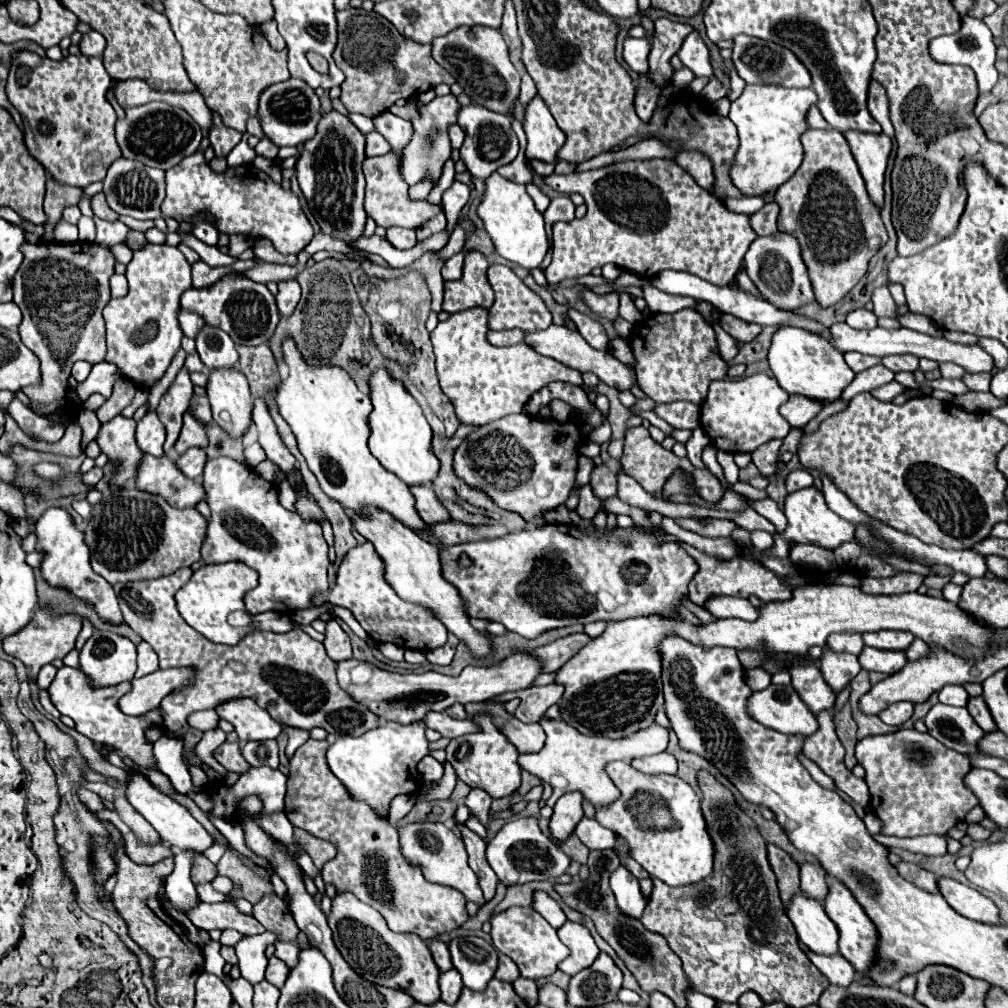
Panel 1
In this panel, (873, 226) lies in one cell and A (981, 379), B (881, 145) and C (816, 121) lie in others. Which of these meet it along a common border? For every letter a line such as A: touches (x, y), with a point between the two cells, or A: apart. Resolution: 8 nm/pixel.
A: apart
B: touches (860, 172)
C: touches (820, 128)

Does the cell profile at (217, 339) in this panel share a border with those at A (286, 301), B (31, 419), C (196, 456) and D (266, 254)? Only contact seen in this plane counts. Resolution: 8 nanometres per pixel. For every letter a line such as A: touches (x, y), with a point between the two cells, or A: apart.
A: apart
B: apart
C: apart
D: apart

